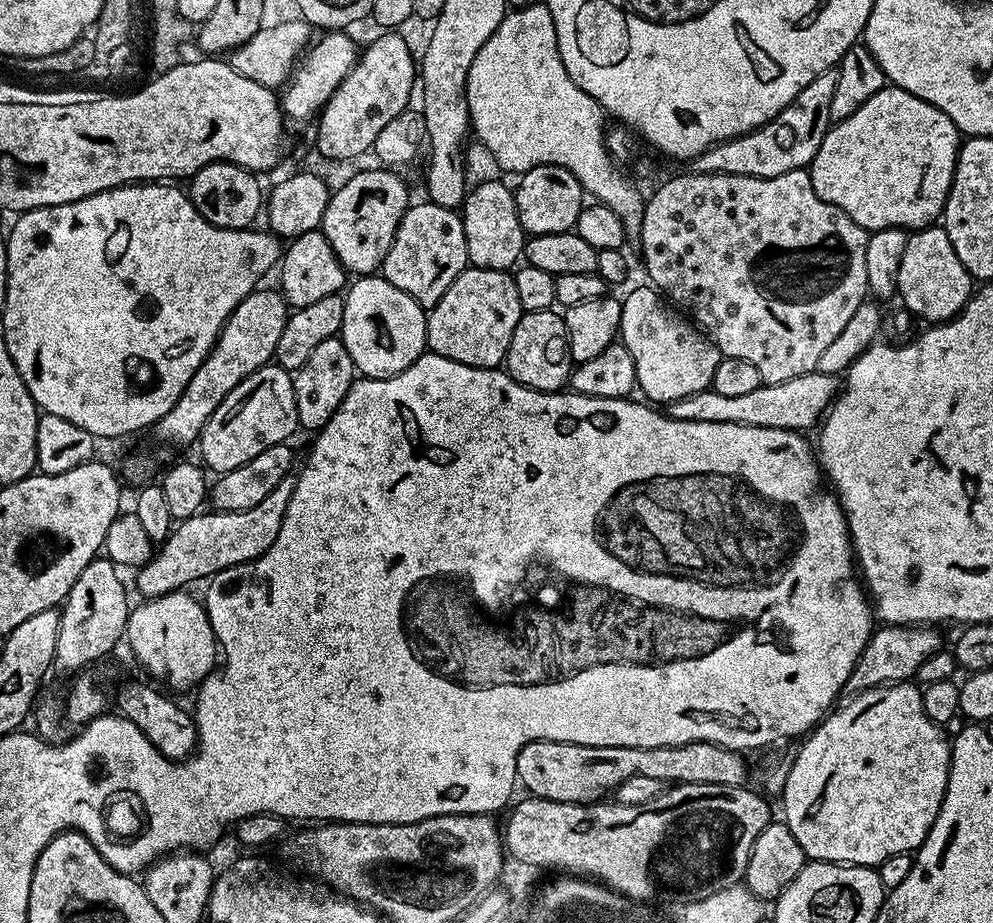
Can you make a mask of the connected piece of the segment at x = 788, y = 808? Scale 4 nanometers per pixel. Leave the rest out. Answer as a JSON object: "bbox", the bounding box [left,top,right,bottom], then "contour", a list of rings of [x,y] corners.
{"bbox":[782,682,952,866],"contour":[[[905,682],[889,684],[883,688],[867,688],[865,692],[855,693],[849,700],[852,700],[849,704],[842,705],[843,703],[841,703],[835,710],[829,711],[824,719],[807,733],[808,741],[797,750],[796,757],[791,757],[786,786],[782,793],[782,799],[784,799],[782,820],[787,824],[790,834],[794,834],[794,838],[798,838],[798,846],[802,846],[805,857],[809,861],[824,860],[827,864],[878,866],[894,854],[915,853],[926,838],[926,834],[930,834],[930,826],[934,826],[934,822],[938,818],[944,791],[948,789],[948,764],[952,761],[950,740],[947,735],[944,737],[940,733],[943,732],[941,725],[935,724],[926,714],[926,710],[922,706],[921,689],[915,683]]]}

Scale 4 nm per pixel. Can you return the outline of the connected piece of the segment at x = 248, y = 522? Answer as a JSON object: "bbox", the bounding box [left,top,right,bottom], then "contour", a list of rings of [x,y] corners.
{"bbox":[135,474,296,600],"contour":[[[289,474],[250,510],[241,512],[218,512],[205,510],[197,516],[179,521],[168,534],[168,539],[159,545],[149,564],[144,564],[135,573],[136,592],[144,600],[162,598],[171,592],[187,589],[195,580],[201,582],[217,576],[222,570],[239,564],[251,564],[278,538],[282,520],[286,518],[286,506],[296,489],[296,476]]]}

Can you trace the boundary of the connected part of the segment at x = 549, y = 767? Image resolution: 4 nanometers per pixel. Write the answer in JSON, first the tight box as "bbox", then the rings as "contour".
{"bbox":[516,740,748,804],"contour":[[[531,740],[518,750],[516,778],[528,796],[554,802],[591,804],[605,799],[626,778],[658,778],[665,786],[678,784],[743,785],[748,768],[735,747],[723,748],[723,743],[695,740],[678,746],[582,746],[557,740]]]}

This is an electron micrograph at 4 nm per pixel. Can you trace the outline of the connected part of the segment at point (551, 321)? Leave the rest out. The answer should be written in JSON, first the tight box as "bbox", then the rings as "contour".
{"bbox":[506,311,574,392],"contour":[[[559,311],[524,312],[518,326],[514,326],[514,338],[510,338],[506,371],[522,386],[539,392],[559,392],[569,383],[574,371],[574,361],[568,345],[568,331]]]}

